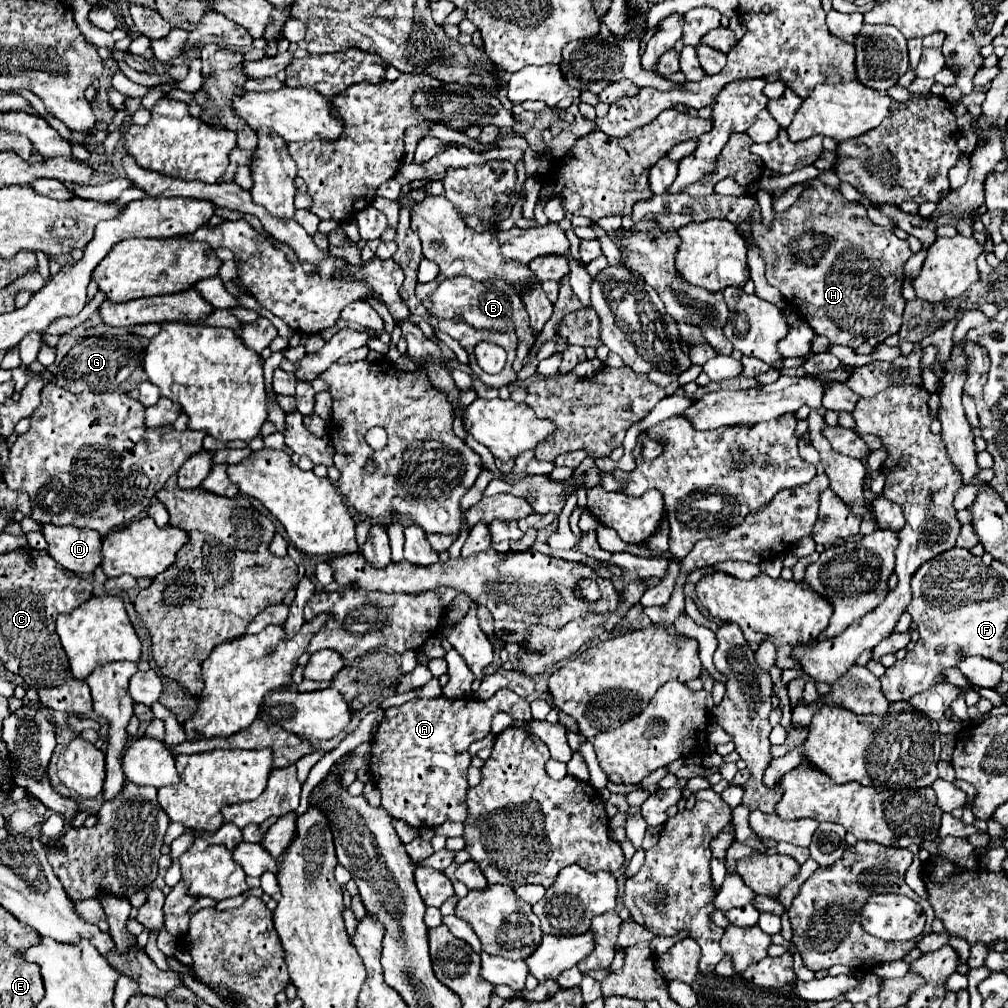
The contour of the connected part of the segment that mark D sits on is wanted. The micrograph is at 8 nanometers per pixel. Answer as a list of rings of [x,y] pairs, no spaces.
[[[43,525],[51,557],[75,575],[93,573],[101,565],[101,535],[91,529]]]

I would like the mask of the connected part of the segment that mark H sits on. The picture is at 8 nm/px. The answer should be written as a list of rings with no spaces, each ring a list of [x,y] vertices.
[[[813,179],[793,207],[775,215],[771,229],[763,223],[751,223],[751,227],[753,239],[767,265],[769,285],[777,287],[781,295],[793,303],[797,313],[801,313],[817,335],[825,335],[835,345],[859,347],[861,343],[871,343],[877,347],[889,335],[899,331],[905,307],[901,297],[903,263],[911,257],[909,243],[897,239],[893,231],[875,225],[861,203],[849,203],[839,189],[831,189]]]

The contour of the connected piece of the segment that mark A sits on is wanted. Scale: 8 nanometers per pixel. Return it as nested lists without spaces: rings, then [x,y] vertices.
[[[511,689],[497,691],[491,699],[447,699],[445,695],[435,699],[413,699],[401,707],[385,711],[381,725],[377,727],[371,739],[371,761],[369,773],[373,783],[381,791],[381,805],[389,811],[391,817],[405,821],[415,829],[437,827],[445,821],[465,821],[467,819],[467,769],[471,765],[469,745],[491,733],[491,719],[497,711],[511,715],[513,719],[531,723],[529,703],[513,693]]]

